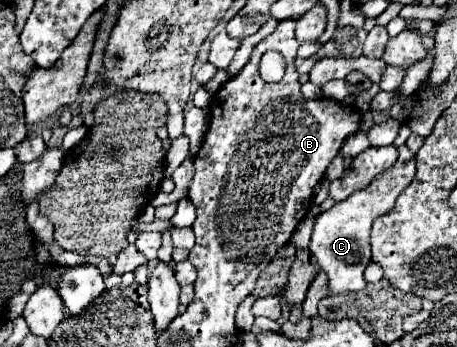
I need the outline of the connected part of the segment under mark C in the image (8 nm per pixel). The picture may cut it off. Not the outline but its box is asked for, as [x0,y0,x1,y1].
[311,146,415,296]

